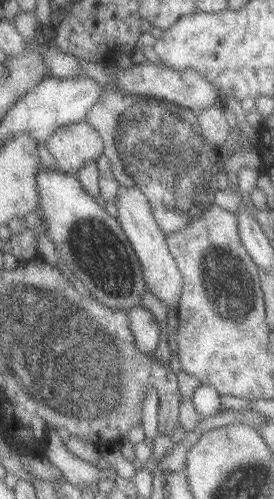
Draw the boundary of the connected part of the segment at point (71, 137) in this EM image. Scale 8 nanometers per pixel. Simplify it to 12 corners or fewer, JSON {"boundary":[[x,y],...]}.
{"boundary":[[83,120],[57,128],[44,146],[53,170],[74,175],[102,143]]}

